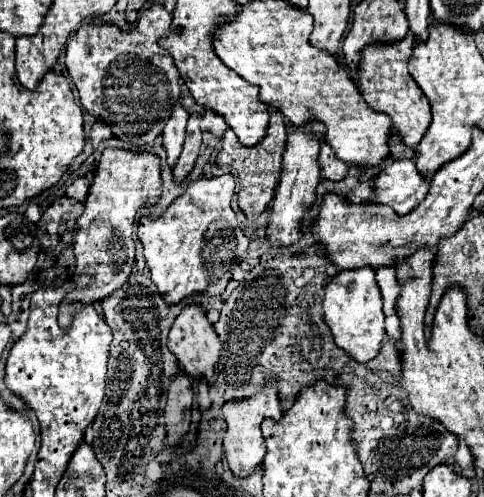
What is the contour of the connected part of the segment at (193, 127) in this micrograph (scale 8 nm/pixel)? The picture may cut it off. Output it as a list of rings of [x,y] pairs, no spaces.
[[[190,114],[188,120],[188,128],[186,128],[186,142],[182,148],[182,154],[174,166],[174,178],[182,180],[184,176],[190,174],[190,170],[194,168],[194,162],[198,158],[200,152],[200,144],[202,144],[202,130],[200,130],[200,120],[202,116],[198,114]]]

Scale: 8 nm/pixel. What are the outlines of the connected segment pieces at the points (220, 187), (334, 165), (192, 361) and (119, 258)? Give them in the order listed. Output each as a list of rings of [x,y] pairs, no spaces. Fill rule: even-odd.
[[[200,176],[152,220],[142,216],[138,222],[138,238],[144,246],[150,278],[168,304],[176,304],[194,292],[222,294],[232,278],[230,266],[246,254],[248,238],[236,224],[236,214],[230,206],[234,196],[234,176]]]
[[[322,142],[322,146],[320,146],[318,164],[322,168],[322,176],[328,180],[342,180],[348,174],[348,164],[338,160],[334,150],[326,142]]]
[[[186,304],[182,308],[182,312],[176,316],[176,322],[172,324],[172,330],[168,334],[168,348],[190,376],[208,378],[208,380],[214,376],[216,364],[220,360],[222,342],[214,330],[214,326],[208,322],[206,312],[200,304]]]
[[[106,148],[102,152],[84,202],[84,212],[76,220],[76,288],[72,292],[72,300],[80,304],[98,302],[128,280],[134,264],[134,220],[148,200],[160,198],[160,188],[160,158],[156,154],[122,148]]]

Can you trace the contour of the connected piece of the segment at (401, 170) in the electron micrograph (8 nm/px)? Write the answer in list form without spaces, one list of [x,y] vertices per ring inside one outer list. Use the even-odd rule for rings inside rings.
[[[402,158],[386,162],[374,180],[372,202],[388,204],[398,214],[408,214],[414,210],[428,194],[430,182],[416,168],[414,160]]]

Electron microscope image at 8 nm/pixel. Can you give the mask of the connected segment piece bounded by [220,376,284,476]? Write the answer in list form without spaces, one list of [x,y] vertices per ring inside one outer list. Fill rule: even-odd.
[[[268,376],[264,382],[264,390],[252,398],[244,398],[244,400],[230,400],[222,406],[222,416],[228,422],[228,430],[224,436],[224,456],[232,468],[234,474],[238,476],[248,476],[258,464],[262,464],[264,454],[266,454],[266,444],[264,444],[264,436],[260,432],[260,424],[264,418],[272,418],[272,420],[280,420],[284,410],[280,406],[280,398],[278,398],[278,378],[276,376]]]

